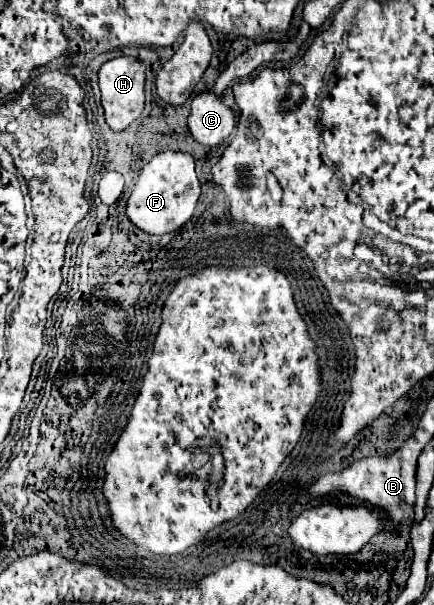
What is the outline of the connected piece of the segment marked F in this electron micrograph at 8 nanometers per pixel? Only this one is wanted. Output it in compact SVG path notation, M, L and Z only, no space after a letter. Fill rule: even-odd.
M162 151L154 155L154 159L142 167L140 177L132 189L126 207L128 219L150 235L164 235L182 227L192 217L200 197L200 181L194 167L194 157L190 153Z

